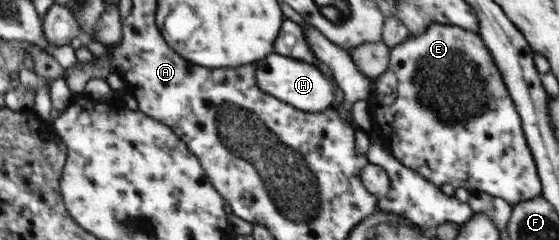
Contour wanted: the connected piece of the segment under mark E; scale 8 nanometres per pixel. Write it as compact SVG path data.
M433 23L419 36L409 36L397 46L390 47L390 61L387 70L374 79L376 88L369 101L370 115L373 120L373 129L387 142L397 161L401 161L406 168L421 174L425 180L437 187L451 184L454 189L458 187L471 190L471 192L483 192L497 198L503 198L512 206L535 197L542 197L542 185L538 176L535 161L526 141L520 114L515 108L513 99L502 79L500 70L494 62L490 50L485 46L479 33L465 30L459 26Z

